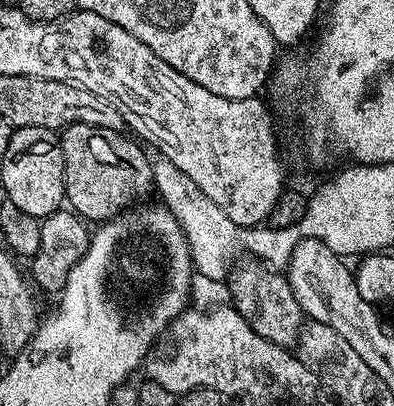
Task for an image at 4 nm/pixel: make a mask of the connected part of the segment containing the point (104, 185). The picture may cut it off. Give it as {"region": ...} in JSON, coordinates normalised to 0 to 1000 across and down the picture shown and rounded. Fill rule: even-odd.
{"region":[[[188,305],[162,313],[150,345],[162,397],[162,485],[170,505],[226,549],[251,552],[289,534],[388,466],[378,382],[365,382],[368,362],[343,337],[279,315]]]}

